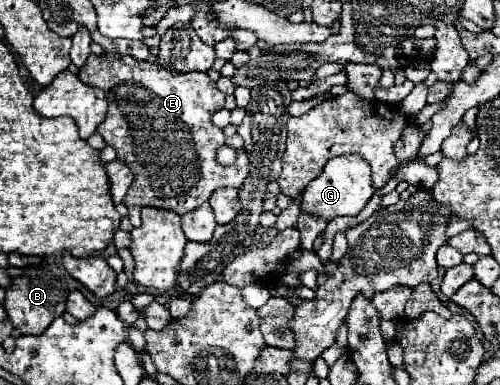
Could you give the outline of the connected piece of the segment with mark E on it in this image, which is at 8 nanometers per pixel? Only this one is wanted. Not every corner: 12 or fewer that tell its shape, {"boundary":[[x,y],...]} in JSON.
{"boundary":[[122,54],[78,76],[106,92],[98,126],[134,174],[124,204],[182,216],[242,186],[216,162],[206,72]]}

